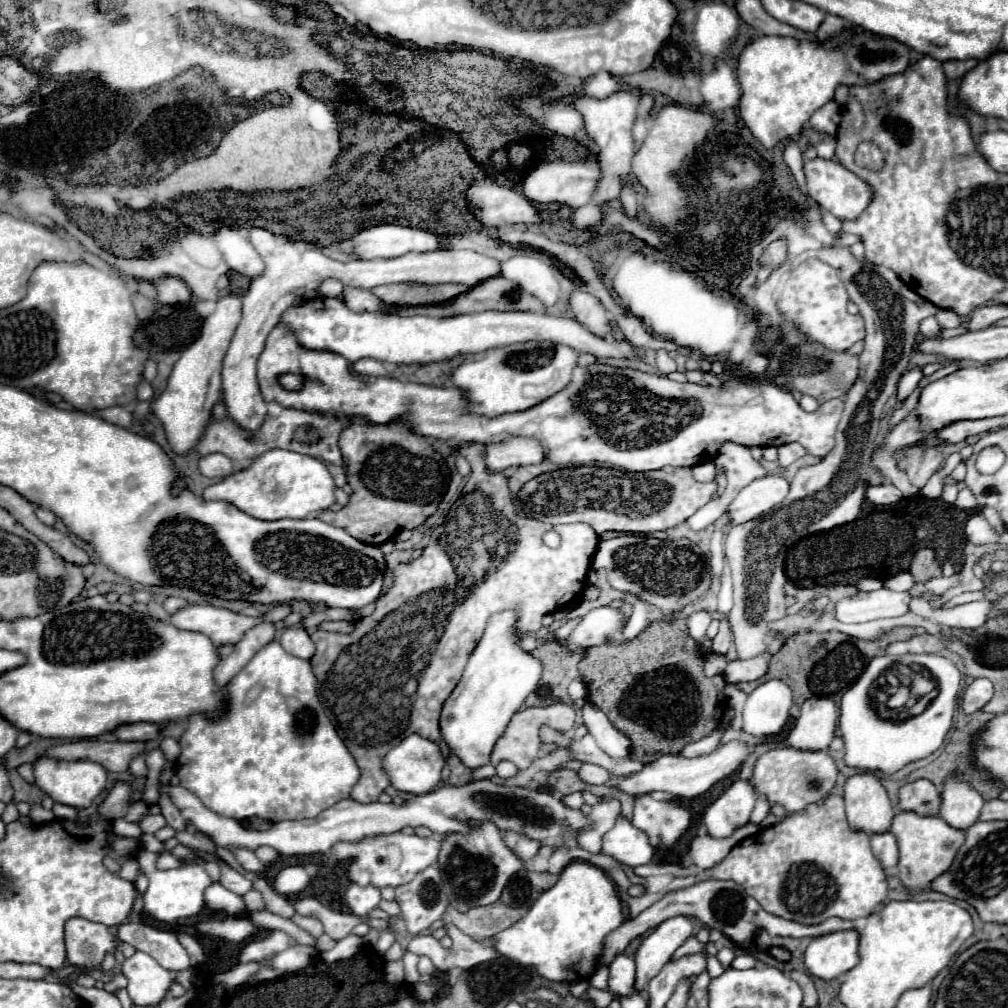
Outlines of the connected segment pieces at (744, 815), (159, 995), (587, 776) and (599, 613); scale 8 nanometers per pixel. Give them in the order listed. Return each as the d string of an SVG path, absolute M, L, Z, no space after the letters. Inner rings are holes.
M733 782L733 786L703 812L707 834L713 838L729 838L737 828L749 822L755 800L757 792L753 790L751 782Z
M135 952L127 958L121 972L129 980L127 992L135 1006L157 1006L173 984L173 974L145 952Z
M583 762L581 768L577 770L579 778L587 784L605 784L609 780L609 772L597 764L589 764L589 762Z
M597 608L591 610L583 620L577 624L577 628L565 638L563 648L575 650L575 648L591 648L605 644L609 640L615 640L621 636L623 630L623 618L613 608Z

